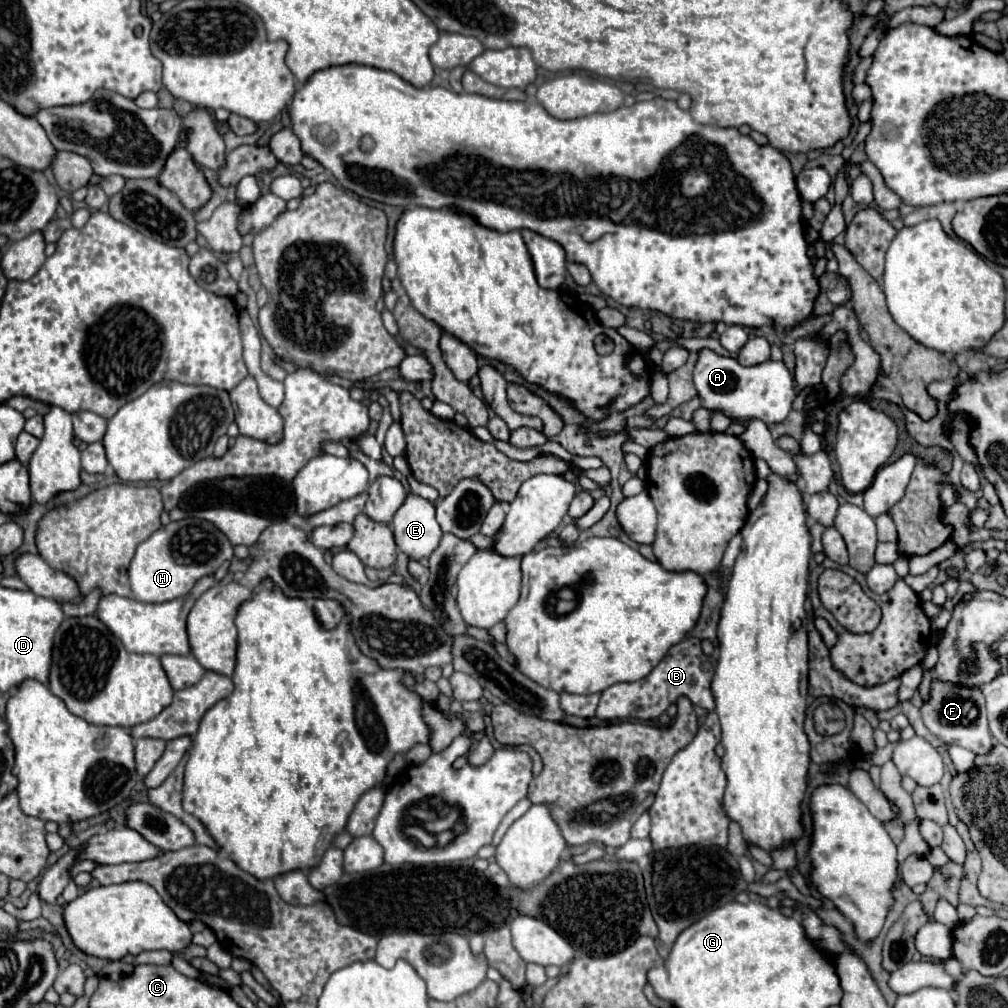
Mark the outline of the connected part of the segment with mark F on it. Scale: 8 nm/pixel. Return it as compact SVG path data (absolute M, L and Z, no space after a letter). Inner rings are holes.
M936 681L932 685L932 697L922 705L922 719L926 727L944 743L954 743L970 749L976 755L992 751L992 733L986 719L986 703L980 689L964 689L958 685L944 685Z

